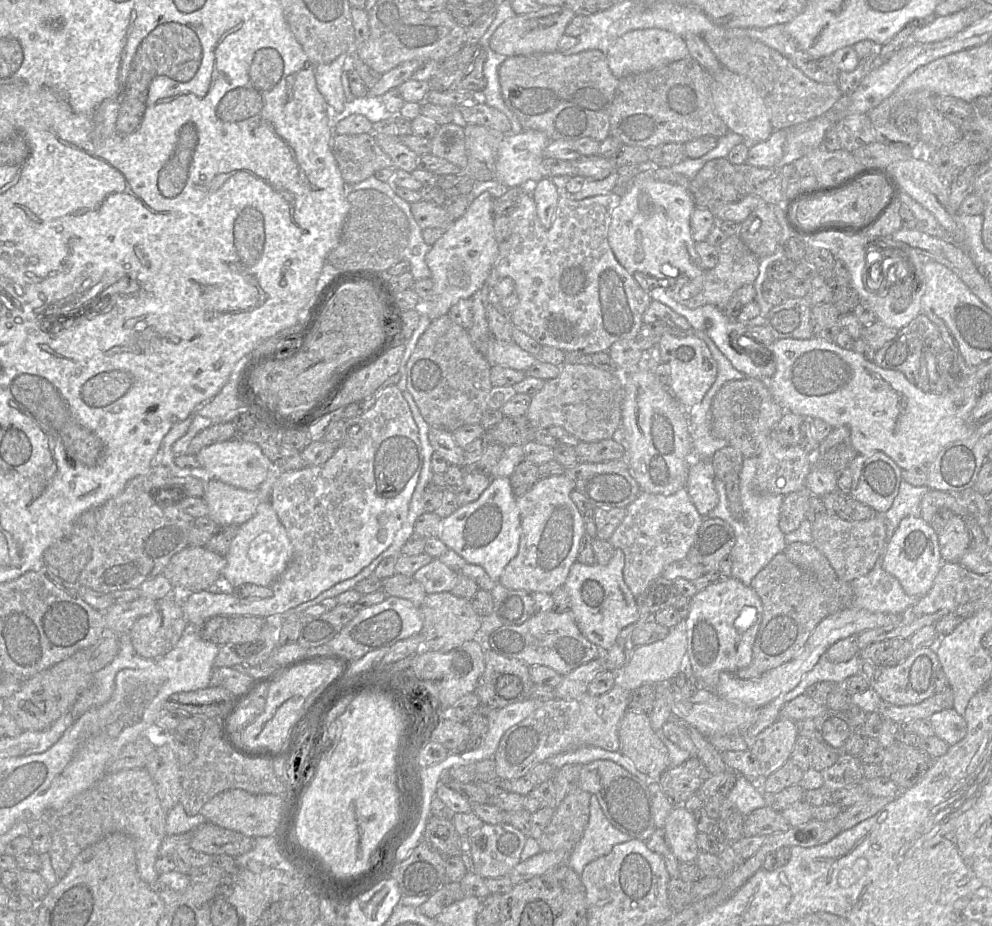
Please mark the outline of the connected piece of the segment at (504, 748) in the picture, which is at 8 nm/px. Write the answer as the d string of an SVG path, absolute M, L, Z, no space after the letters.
M614 684L609 692L600 696L585 693L571 700L554 698L544 702L501 738L493 756L497 778L501 781L516 780L549 757L577 747L594 746L610 752L620 751L619 724L628 710L630 693Z

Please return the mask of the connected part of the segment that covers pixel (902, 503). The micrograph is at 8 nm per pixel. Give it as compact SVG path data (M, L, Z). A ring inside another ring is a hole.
M902 480L898 495L894 499L890 509L884 514L887 527L890 523L894 531L896 531L904 517L920 517L921 499L929 491L930 488L928 486L913 486Z

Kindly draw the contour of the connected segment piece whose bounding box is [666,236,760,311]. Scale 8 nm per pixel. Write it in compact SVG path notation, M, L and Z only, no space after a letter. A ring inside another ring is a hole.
M731 236L720 246L718 263L713 269L706 270L703 275L694 279L680 275L674 283L670 283L666 292L676 302L689 309L714 305L723 311L739 288L754 284L759 274L759 265L760 259L745 246L738 236Z

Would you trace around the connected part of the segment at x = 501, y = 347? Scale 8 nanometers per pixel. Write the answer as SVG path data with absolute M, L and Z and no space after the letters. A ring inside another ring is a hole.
M490 337L485 355L490 366L503 366L519 371L526 371L538 358L529 354L514 341L505 342Z

